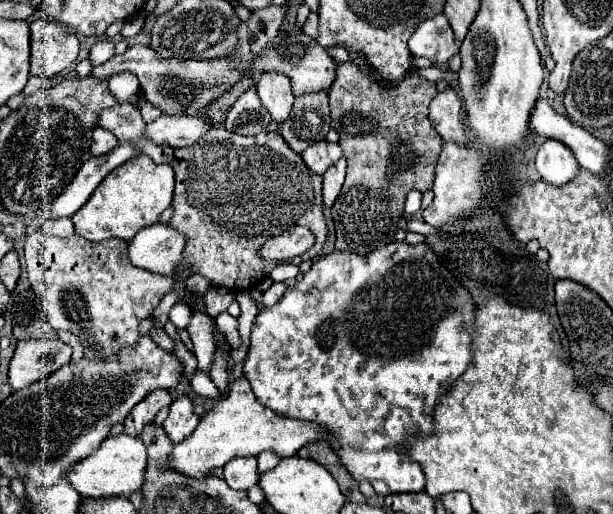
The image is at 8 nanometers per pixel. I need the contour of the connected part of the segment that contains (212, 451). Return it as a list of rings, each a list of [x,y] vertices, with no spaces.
[[[240,377],[232,381],[228,395],[208,409],[196,431],[184,441],[174,443],[172,453],[168,455],[168,465],[190,479],[200,479],[212,469],[224,467],[234,457],[258,455],[266,449],[276,451],[280,457],[292,457],[308,441],[330,443],[326,431],[320,431],[318,425],[300,419],[286,419],[264,407],[252,393],[252,387],[248,385],[246,377]]]

